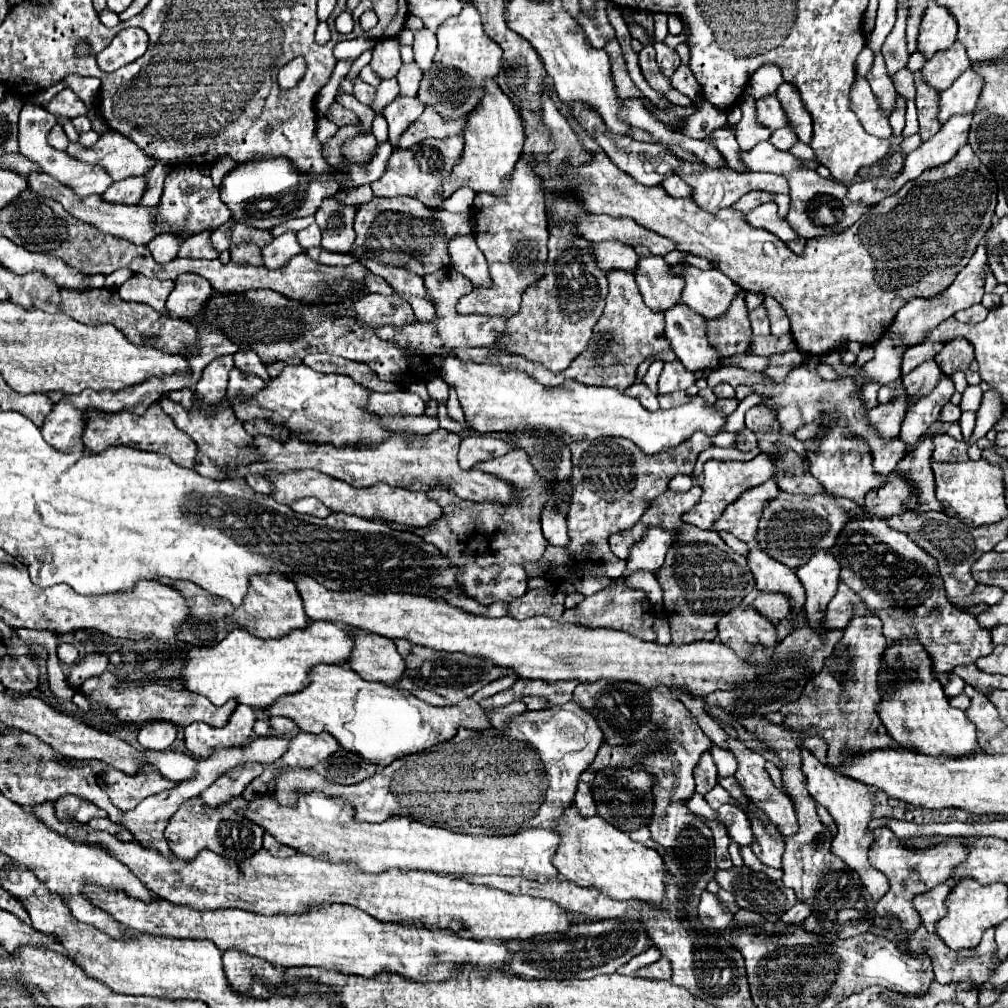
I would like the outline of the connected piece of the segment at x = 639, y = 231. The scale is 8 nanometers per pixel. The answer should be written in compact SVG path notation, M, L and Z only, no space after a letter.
M583 215L579 219L579 235L591 241L621 241L627 245L641 243L651 249L653 255L665 255L675 249L675 243L661 237L631 219L615 219L609 215Z

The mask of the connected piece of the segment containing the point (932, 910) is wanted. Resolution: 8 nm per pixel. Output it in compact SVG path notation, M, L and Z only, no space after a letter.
M939 885L923 895L917 895L913 899L913 905L915 905L915 911L919 913L921 917L921 923L925 925L925 929L929 933L935 933L935 923L947 915L947 909L945 909L945 897L949 895L949 887L947 885Z

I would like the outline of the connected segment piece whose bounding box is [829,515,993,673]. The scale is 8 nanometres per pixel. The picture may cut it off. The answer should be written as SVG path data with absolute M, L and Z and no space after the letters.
M867 515L867 519L849 519L829 551L839 559L841 581L883 621L885 637L897 641L917 635L931 655L937 673L951 673L957 665L969 665L979 657L991 655L991 633L977 627L973 615L955 609L945 597L937 561L905 533L891 529L885 519L875 515Z

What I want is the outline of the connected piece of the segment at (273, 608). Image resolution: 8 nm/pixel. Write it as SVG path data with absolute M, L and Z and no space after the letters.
M251 575L251 587L247 589L247 599L243 599L243 607L233 607L227 599L211 595L209 591L189 583L189 581L171 581L157 579L159 583L167 583L169 587L179 587L187 599L191 599L191 607L195 607L195 615L183 623L183 631L179 631L177 639L189 645L215 645L233 629L247 629L261 639L277 639L287 635L293 629L303 629L309 623L305 615L303 601L297 593L297 587L291 579L283 575Z

